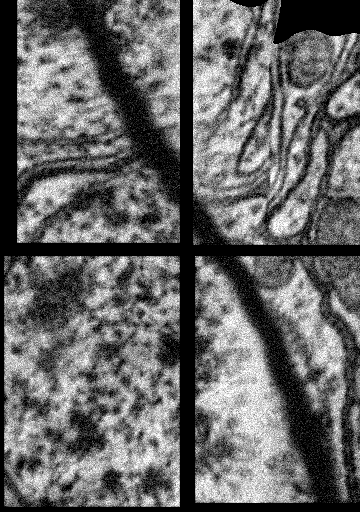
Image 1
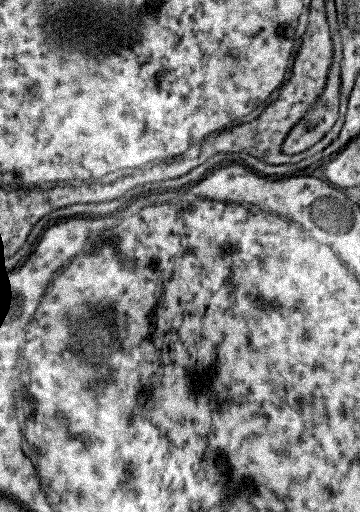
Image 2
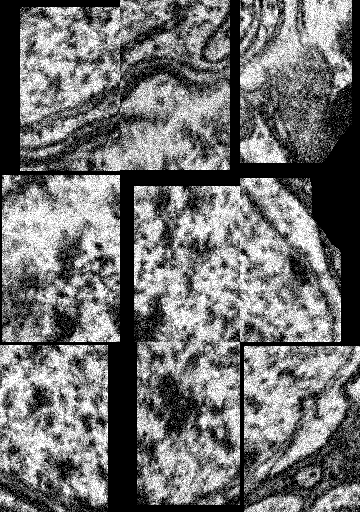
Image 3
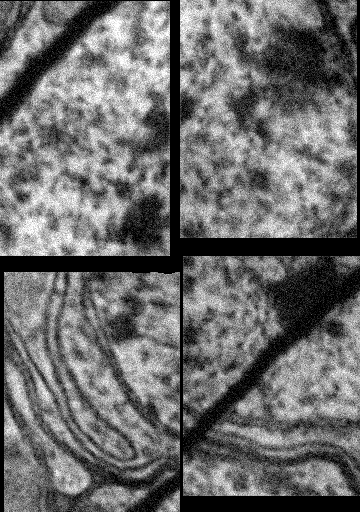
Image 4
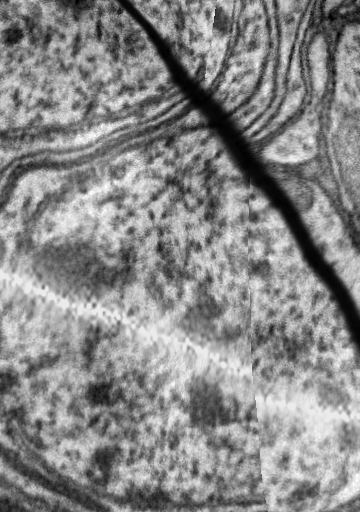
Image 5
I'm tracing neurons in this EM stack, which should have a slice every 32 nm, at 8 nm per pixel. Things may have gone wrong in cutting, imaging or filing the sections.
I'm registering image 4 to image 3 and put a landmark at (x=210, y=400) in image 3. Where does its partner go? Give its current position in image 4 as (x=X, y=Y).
(x=107, y=230)

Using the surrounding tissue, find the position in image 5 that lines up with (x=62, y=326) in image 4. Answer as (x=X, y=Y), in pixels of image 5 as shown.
(x=262, y=15)

